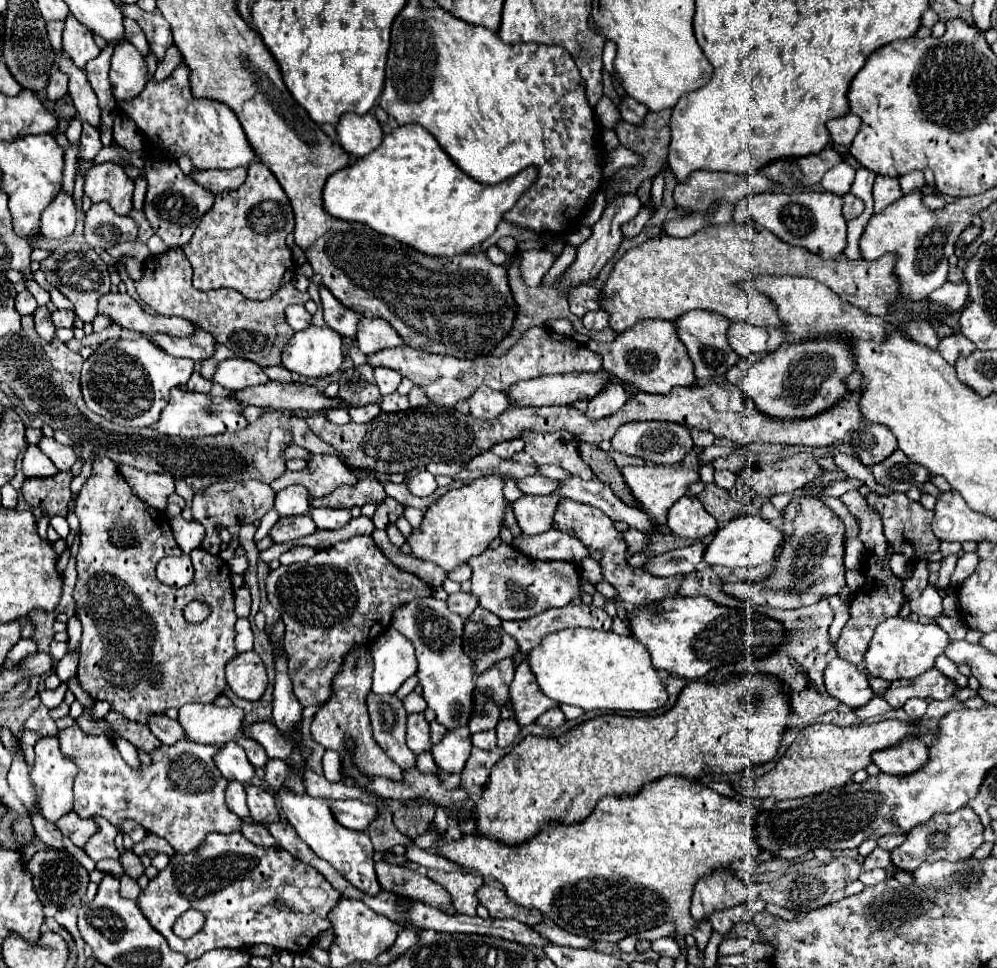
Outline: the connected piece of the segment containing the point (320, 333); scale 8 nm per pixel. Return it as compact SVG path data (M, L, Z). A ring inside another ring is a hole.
M308 326L296 332L282 350L282 366L306 378L324 378L340 370L344 342L328 326Z

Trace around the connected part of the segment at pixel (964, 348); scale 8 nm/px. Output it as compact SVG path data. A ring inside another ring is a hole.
M954 332L946 338L942 338L940 346L938 346L938 352L942 354L942 358L948 364L954 364L958 360L958 356L968 356L974 350L976 350L976 344L972 340L968 340L962 332Z

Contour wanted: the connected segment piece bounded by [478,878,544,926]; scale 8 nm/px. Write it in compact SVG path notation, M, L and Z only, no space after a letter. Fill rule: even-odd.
M486 878L484 886L478 890L478 898L480 898L482 906L488 908L492 918L514 918L514 920L520 920L528 926L536 926L536 924L544 922L544 914L540 914L538 910L516 906L506 896L504 886L492 878Z

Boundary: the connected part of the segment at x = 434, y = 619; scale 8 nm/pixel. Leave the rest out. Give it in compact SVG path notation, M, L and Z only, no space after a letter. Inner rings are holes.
M416 598L404 606L400 606L392 616L392 626L406 636L414 648L418 658L418 680L424 688L422 698L426 700L428 708L434 710L436 720L454 730L458 726L466 726L470 722L472 706L474 706L474 662L462 650L462 630L464 618L450 612L444 600L430 598Z

